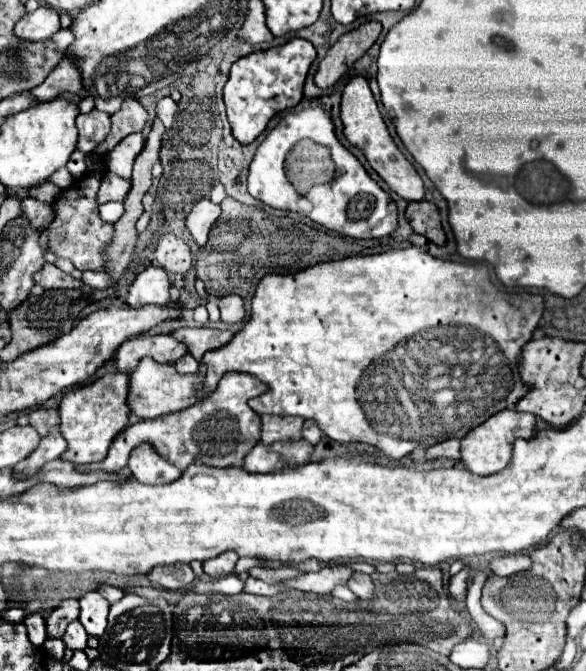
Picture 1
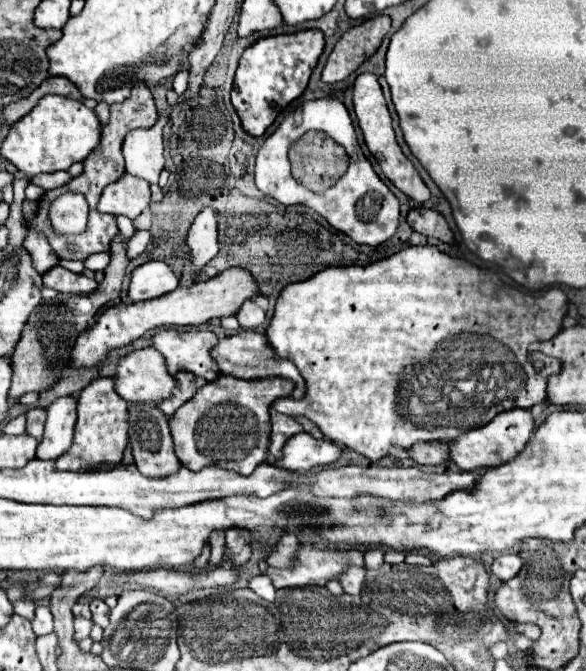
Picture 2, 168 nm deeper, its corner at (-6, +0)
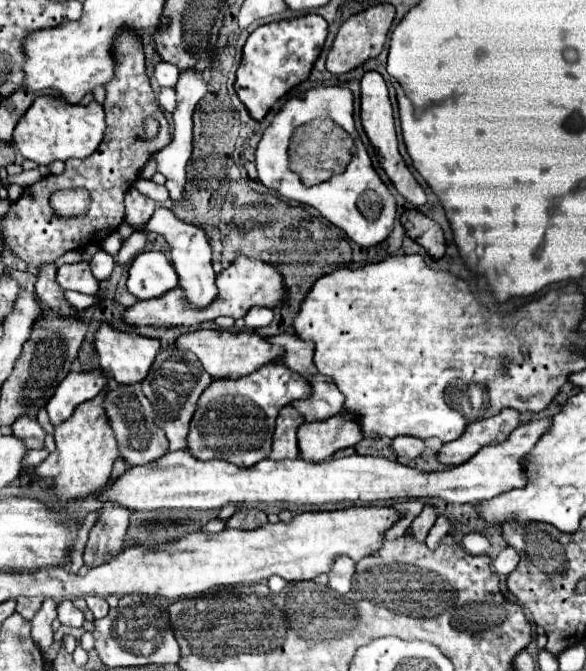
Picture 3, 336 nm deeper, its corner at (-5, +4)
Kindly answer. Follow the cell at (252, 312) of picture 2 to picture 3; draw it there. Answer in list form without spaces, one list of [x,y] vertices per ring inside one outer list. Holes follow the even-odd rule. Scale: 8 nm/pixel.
[[[255,306],[255,308],[251,308],[247,312],[247,316],[243,320],[245,320],[245,326],[251,328],[251,330],[263,328],[263,326],[269,326],[271,324],[273,310],[271,308],[259,308],[259,306]]]

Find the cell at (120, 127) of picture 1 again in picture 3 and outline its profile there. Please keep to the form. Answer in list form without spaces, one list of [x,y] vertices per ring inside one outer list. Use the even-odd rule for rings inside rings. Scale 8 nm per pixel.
[[[121,30],[117,40],[113,42],[113,58],[117,58],[117,70],[111,84],[107,84],[107,98],[103,102],[107,114],[107,130],[105,138],[99,144],[99,150],[93,152],[85,160],[67,160],[65,172],[61,176],[45,176],[39,182],[23,188],[23,194],[17,202],[11,204],[9,212],[3,216],[3,238],[9,250],[25,260],[31,266],[43,266],[55,262],[69,250],[79,250],[89,244],[97,244],[107,238],[124,221],[124,195],[139,178],[143,164],[149,160],[151,154],[159,152],[163,146],[171,142],[169,122],[155,98],[155,92],[149,84],[145,74],[145,58],[143,58],[143,42],[133,34],[133,30]],[[141,78],[141,90],[137,84]],[[137,90],[137,92],[135,92]],[[147,116],[155,116],[161,124],[161,132],[155,140],[141,142],[143,134],[143,120]],[[143,162],[143,164],[141,164]],[[71,188],[85,188],[91,196],[89,210],[79,216],[63,218],[51,212],[49,196],[57,190],[71,190]]]

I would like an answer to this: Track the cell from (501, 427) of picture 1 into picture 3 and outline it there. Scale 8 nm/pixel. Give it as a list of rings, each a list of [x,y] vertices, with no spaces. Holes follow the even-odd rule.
[[[505,408],[501,414],[489,418],[471,422],[465,430],[465,434],[453,442],[445,442],[441,450],[437,452],[437,460],[445,466],[459,466],[467,462],[473,454],[481,450],[481,446],[505,442],[505,438],[519,426],[519,412]]]

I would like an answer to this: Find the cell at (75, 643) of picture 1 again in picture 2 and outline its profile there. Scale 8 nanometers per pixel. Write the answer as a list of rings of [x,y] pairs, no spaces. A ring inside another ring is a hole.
[[[74,618],[74,640],[76,642],[82,642],[84,638],[90,636],[90,630],[92,630],[92,620],[86,620],[86,618]]]

